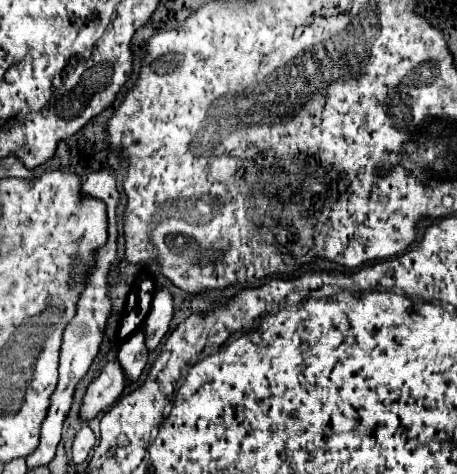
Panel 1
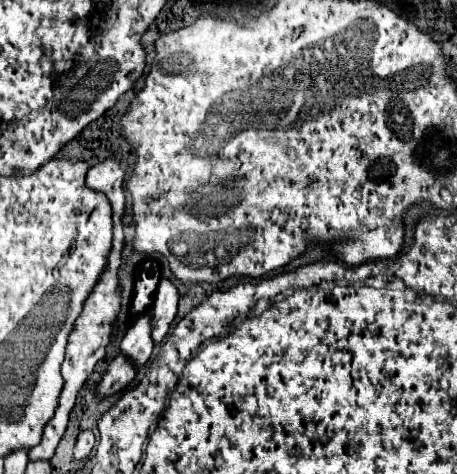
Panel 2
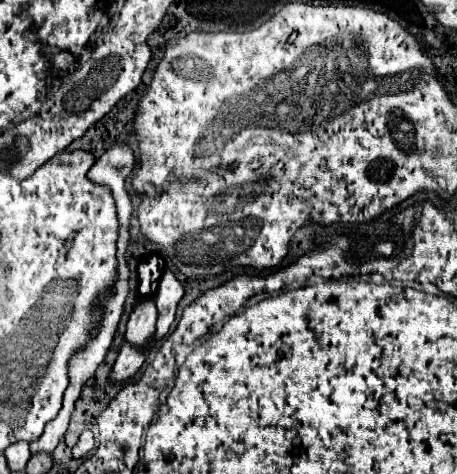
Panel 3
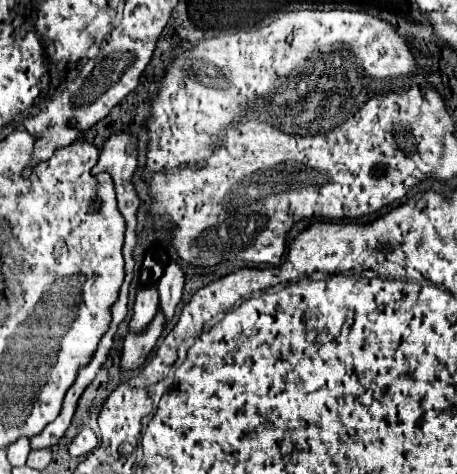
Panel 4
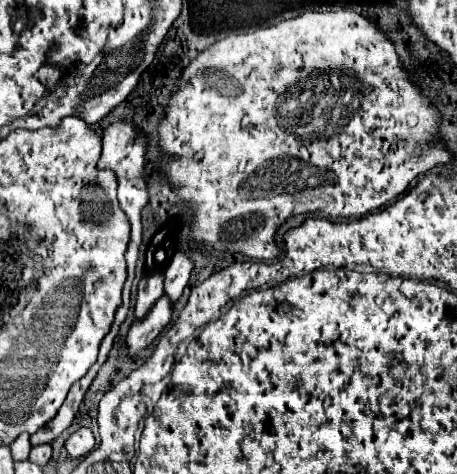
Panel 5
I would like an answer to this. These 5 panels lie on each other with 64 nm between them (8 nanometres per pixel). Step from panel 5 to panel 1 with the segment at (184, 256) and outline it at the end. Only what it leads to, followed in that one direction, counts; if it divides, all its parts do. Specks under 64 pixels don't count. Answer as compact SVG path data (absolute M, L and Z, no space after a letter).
M160 288L152 300L152 308L144 320L144 332L146 332L146 346L154 350L164 334L168 332L168 324L174 314L174 298L170 290Z

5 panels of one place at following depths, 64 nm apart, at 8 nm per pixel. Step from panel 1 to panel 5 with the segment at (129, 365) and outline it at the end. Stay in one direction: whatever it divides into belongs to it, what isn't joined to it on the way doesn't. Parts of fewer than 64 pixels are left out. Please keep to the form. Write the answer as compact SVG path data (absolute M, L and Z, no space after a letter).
M154 272L144 282L138 284L138 300L136 300L136 316L144 318L150 306L164 294L164 274Z

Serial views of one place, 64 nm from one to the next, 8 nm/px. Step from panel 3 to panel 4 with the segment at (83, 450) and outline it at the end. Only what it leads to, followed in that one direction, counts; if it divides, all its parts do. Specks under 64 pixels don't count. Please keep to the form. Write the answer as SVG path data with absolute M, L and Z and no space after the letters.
M82 428L72 442L68 444L68 452L70 456L78 458L78 456L86 456L88 452L92 452L96 448L96 434L90 428Z

